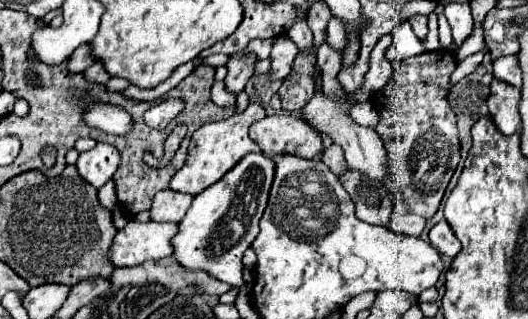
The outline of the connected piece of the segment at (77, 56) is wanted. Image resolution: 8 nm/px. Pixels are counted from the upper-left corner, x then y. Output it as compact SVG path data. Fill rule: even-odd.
M86 43L79 46L71 55L67 68L73 73L84 72L89 66L95 63L92 56L91 45Z

